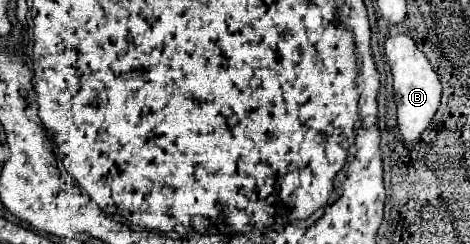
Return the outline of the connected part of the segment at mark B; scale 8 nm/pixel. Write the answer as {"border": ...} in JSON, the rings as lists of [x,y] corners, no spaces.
{"border":[[[392,35],[384,41],[384,55],[388,57],[388,65],[392,71],[392,87],[394,87],[394,103],[396,103],[396,119],[398,131],[406,141],[416,141],[418,135],[430,125],[438,105],[440,105],[440,81],[426,55],[416,47],[416,43],[404,35]]]}

